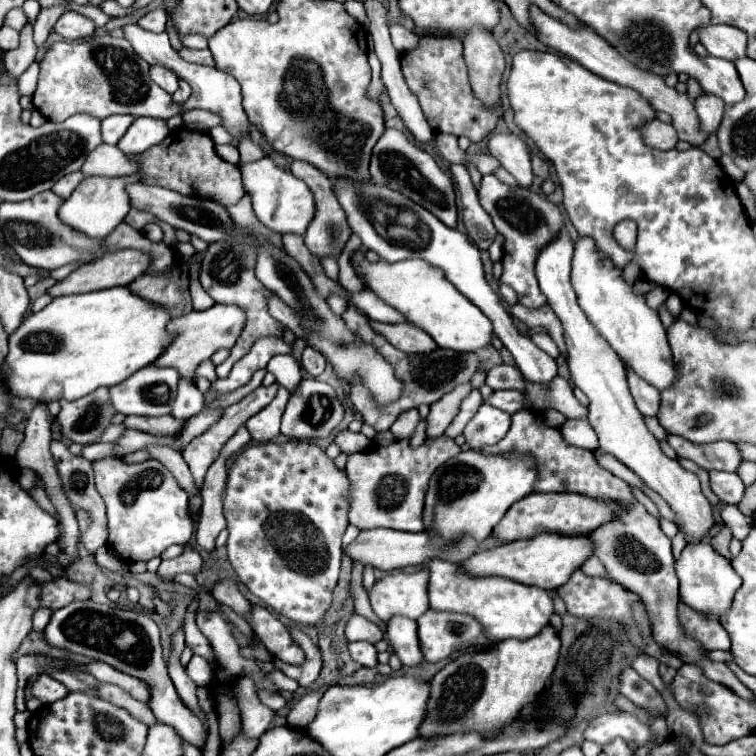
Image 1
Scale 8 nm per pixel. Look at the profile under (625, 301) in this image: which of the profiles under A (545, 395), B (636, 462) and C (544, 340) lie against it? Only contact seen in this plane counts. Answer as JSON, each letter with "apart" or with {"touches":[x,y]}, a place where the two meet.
{"A":"apart","B":{"touches":[585,311]},"C":"apart"}

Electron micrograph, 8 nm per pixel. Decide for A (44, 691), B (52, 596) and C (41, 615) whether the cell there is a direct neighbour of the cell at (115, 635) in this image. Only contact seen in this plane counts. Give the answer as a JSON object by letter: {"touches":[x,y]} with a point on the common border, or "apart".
{"A":"apart","B":{"touches":[70,603]},"C":{"touches":[49,621]}}

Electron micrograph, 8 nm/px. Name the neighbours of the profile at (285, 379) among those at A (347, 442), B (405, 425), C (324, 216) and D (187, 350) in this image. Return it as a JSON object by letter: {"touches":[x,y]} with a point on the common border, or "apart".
{"A":"apart","B":"apart","C":"apart","D":"apart"}

